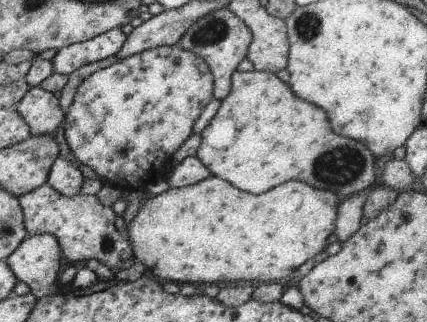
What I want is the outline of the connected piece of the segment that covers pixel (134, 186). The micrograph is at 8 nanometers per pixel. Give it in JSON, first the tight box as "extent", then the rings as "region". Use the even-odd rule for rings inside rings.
{"extent":[63,44,214,191],"region":[[[177,44],[160,45],[156,48],[149,48],[142,52],[125,56],[110,64],[108,67],[102,67],[90,73],[78,86],[73,96],[71,105],[67,114],[63,118],[63,139],[69,151],[81,163],[90,167],[98,177],[104,180],[104,183],[109,183],[121,191],[145,191],[147,185],[157,181],[158,178],[163,178],[166,175],[168,165],[171,163],[171,155],[179,149],[179,145],[192,135],[193,123],[199,117],[199,113],[203,111],[203,107],[212,100],[212,91],[214,87],[214,77],[206,61],[203,61],[199,54],[193,53],[191,50],[183,49]]]}

